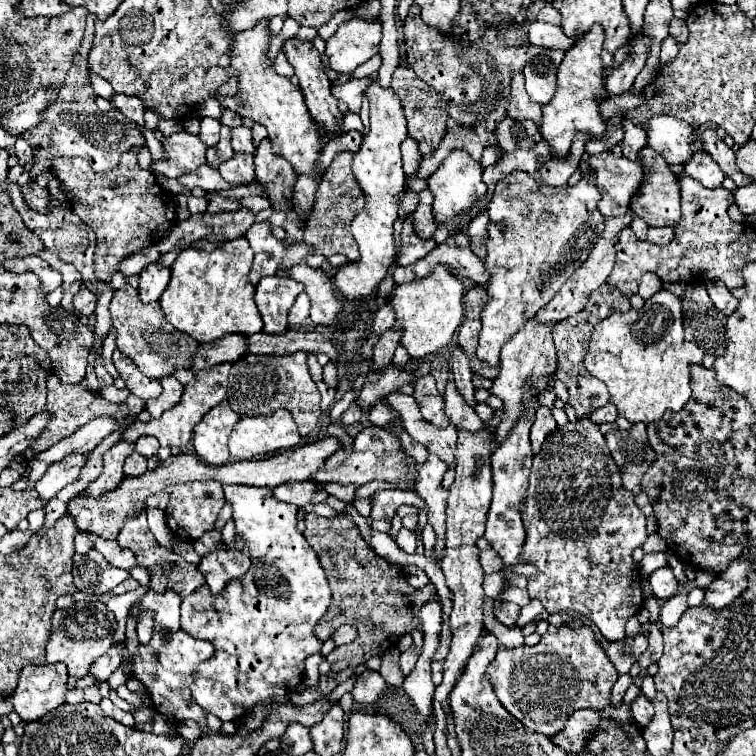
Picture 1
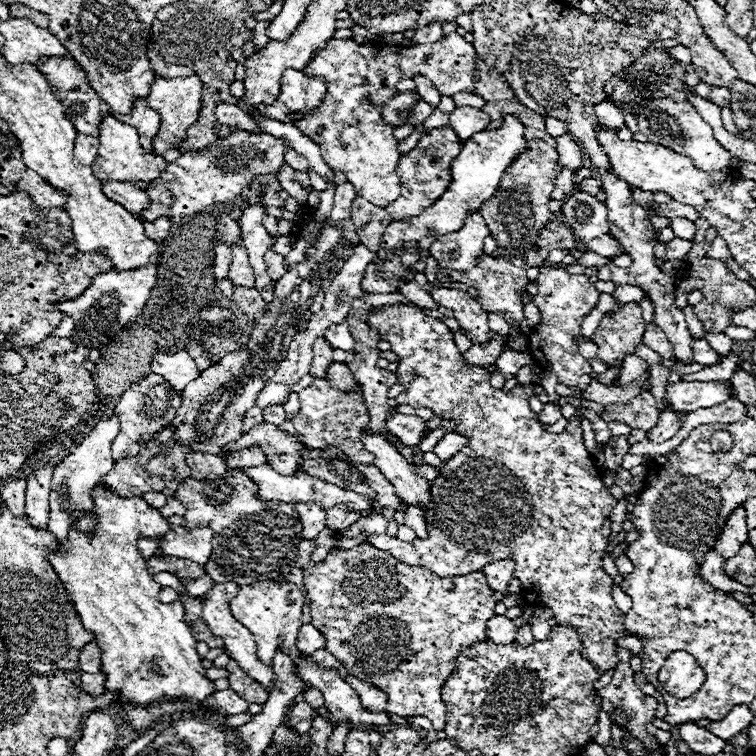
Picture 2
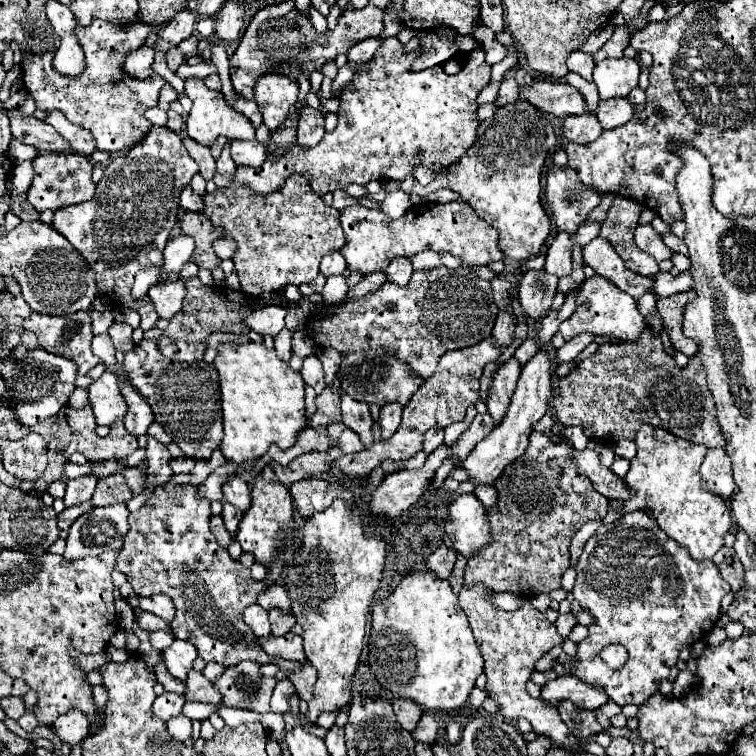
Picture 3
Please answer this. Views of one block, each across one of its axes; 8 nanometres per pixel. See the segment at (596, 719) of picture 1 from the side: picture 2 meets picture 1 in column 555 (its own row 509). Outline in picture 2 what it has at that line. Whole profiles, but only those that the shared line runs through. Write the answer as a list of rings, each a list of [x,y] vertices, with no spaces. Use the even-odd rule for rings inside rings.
[[[738,506],[730,514],[730,520],[726,520],[726,526],[722,528],[722,536],[718,536],[718,544],[714,552],[722,558],[732,558],[746,544],[746,540],[748,540],[746,512],[742,510],[742,506]]]

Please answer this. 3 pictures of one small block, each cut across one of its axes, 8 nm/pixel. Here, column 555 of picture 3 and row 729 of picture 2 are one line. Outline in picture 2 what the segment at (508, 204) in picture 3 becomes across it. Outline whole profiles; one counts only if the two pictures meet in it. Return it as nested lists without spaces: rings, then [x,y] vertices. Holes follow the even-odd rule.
[[[100,484],[92,492],[94,496],[94,512],[98,514],[98,526],[96,536],[90,540],[86,534],[80,534],[78,530],[70,530],[68,544],[60,544],[58,554],[48,554],[50,564],[58,572],[60,580],[64,582],[68,596],[84,624],[86,630],[90,630],[102,650],[102,672],[106,674],[106,692],[118,692],[118,716],[136,732],[144,732],[148,726],[158,722],[158,718],[192,712],[200,718],[212,718],[220,716],[220,710],[200,706],[198,702],[188,700],[206,700],[210,694],[214,694],[212,680],[206,678],[206,668],[202,666],[202,658],[196,652],[196,640],[184,622],[184,604],[180,600],[174,600],[170,604],[160,602],[158,594],[162,586],[152,580],[152,574],[146,570],[146,560],[142,558],[138,550],[140,538],[164,538],[168,532],[166,518],[154,510],[148,508],[148,504],[142,498],[118,498],[112,492],[104,490]],[[154,664],[158,664],[160,674],[154,672]],[[160,698],[178,698],[164,704],[158,704]]]

